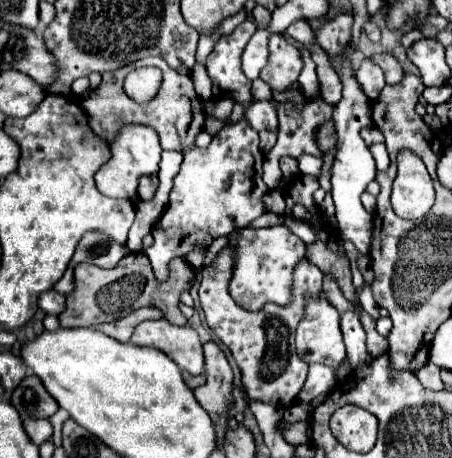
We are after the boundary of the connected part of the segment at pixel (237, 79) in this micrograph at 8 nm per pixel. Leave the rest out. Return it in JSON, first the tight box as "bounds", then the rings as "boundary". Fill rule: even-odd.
{"bounds":[206,20,256,108],"boundary":[[[244,20],[236,30],[228,36],[222,36],[214,50],[208,56],[206,70],[214,86],[218,86],[224,94],[230,94],[230,98],[236,104],[242,104],[248,108],[252,98],[252,80],[248,80],[240,68],[240,56],[250,40],[250,36],[256,32],[256,24],[252,20]]]}

